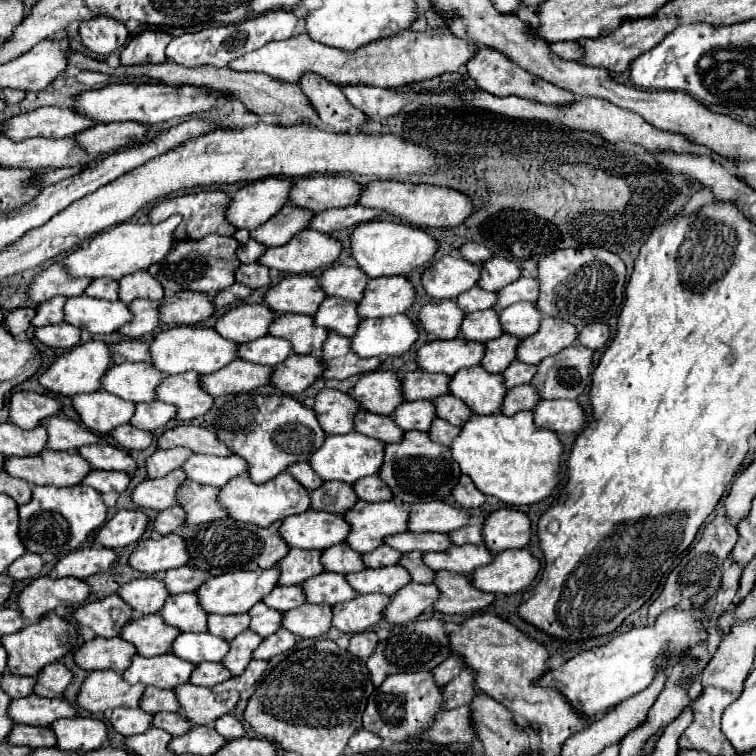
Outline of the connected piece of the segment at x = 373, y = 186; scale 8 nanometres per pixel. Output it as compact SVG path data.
M376 180L362 188L362 196L358 198L360 206L376 208L396 216L400 222L418 226L418 228L454 228L474 210L470 200L452 188L438 188L428 184L410 184L398 180Z

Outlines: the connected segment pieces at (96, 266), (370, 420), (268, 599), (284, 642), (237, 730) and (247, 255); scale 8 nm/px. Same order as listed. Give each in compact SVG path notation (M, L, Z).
M178 214L170 216L168 220L160 222L160 224L132 224L132 222L122 222L102 234L96 234L88 246L74 250L72 254L68 254L62 264L68 270L70 278L112 278L112 280L120 280L128 274L134 274L138 270L146 270L150 264L160 262L174 238L172 232L176 230L176 226L180 224Z
M360 410L354 416L354 430L370 436L370 438L378 438L384 444L386 442L398 442L402 440L402 430L394 424L394 420L390 416L380 416L380 414L372 414L366 410Z
M276 586L274 592L270 592L268 596L262 598L262 602L268 608L274 608L278 612L286 612L292 608L298 608L300 604L304 604L304 594L300 586Z
M280 628L278 632L274 632L274 636L266 636L262 640L262 644L254 650L254 658L270 660L272 656L290 650L296 644L296 640L298 640L298 636L294 636L292 632L286 632L284 628Z
M232 714L220 716L218 722L214 722L214 730L216 730L220 736L226 736L226 740L234 740L234 738L242 738L242 736L244 736L242 722L236 720Z
M248 240L246 244L238 246L238 260L240 260L242 264L256 262L256 258L258 258L264 250L266 250L266 248L264 248L262 244L258 244L258 242L254 242L254 240Z

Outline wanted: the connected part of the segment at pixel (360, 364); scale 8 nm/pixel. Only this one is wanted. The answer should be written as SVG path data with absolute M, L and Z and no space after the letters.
M328 332L326 344L322 344L322 364L326 370L322 372L322 378L326 380L344 380L354 374L364 374L370 370L376 370L380 360L378 358L360 358L350 350L350 338L344 338L336 332Z

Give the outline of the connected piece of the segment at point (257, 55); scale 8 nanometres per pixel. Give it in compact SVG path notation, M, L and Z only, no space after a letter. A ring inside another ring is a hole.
M442 28L440 32L406 30L392 38L376 40L374 44L368 44L354 52L342 52L338 48L318 44L316 40L310 40L310 36L302 34L292 40L266 42L262 48L238 60L232 60L230 68L240 72L262 72L274 76L276 80L286 80L290 84L296 84L302 72L314 72L324 80L334 80L334 84L370 84L380 88L398 88L402 84L440 76L442 72L462 72L472 52L474 50L470 48L470 42L452 34L450 28Z

